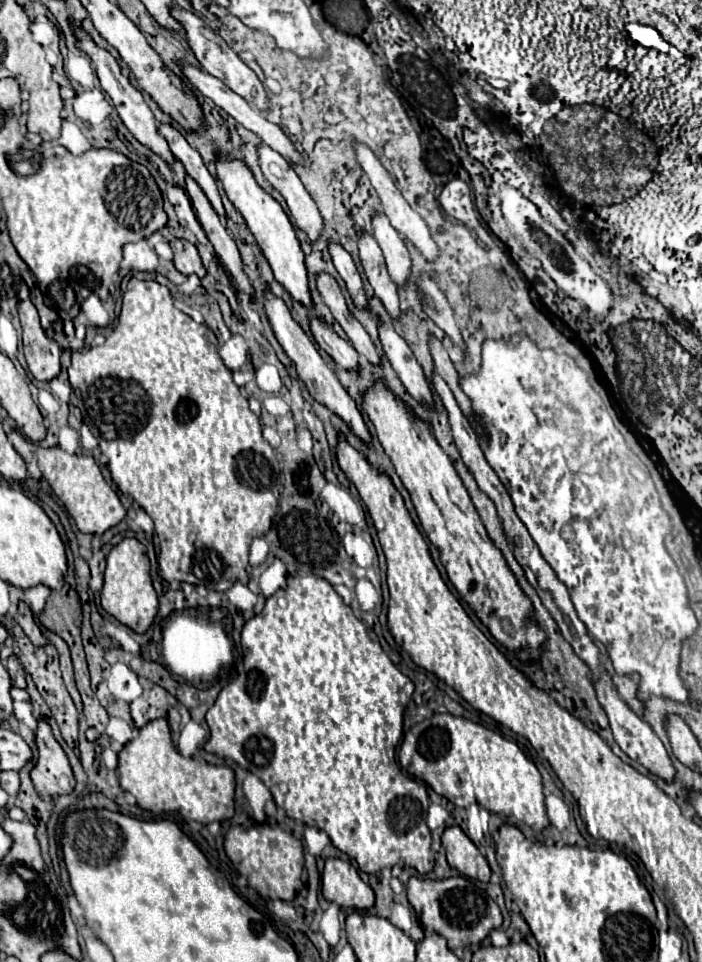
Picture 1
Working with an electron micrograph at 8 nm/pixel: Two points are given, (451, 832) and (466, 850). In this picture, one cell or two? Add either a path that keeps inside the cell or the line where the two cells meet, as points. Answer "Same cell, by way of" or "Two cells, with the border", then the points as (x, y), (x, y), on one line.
Same cell, by way of (458, 843)

